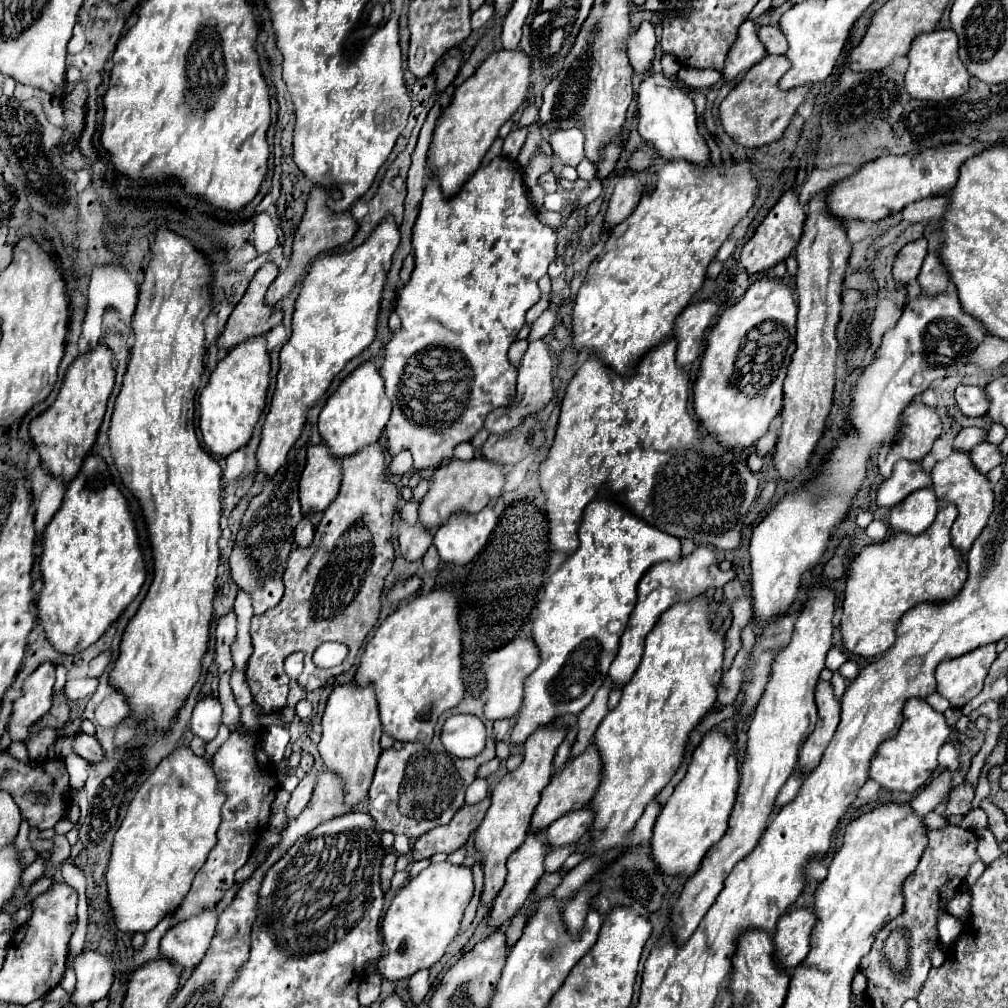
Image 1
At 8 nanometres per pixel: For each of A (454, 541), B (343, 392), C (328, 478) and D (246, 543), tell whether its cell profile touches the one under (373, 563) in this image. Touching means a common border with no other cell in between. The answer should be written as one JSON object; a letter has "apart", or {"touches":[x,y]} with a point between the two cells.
{"A":"apart","B":{"touches":[360,451]},"C":{"touches":[338,489]},"D":{"touches":[281,598]}}

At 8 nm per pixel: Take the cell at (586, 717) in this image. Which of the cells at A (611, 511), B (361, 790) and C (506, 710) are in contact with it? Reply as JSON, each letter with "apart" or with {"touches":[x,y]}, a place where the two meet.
{"A":{"touches":[592,699]},"B":"apart","C":"apart"}

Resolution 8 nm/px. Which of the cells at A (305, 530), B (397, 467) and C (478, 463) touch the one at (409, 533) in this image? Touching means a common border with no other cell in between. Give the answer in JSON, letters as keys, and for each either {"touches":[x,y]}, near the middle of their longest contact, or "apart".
{"A":"apart","B":"apart","C":{"touches":[425,528]}}

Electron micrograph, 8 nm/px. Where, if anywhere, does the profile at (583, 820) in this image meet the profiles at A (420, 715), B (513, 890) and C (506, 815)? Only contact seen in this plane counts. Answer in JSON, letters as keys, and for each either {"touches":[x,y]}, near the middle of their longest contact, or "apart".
{"A":"apart","B":{"touches":[546,841]},"C":"apart"}

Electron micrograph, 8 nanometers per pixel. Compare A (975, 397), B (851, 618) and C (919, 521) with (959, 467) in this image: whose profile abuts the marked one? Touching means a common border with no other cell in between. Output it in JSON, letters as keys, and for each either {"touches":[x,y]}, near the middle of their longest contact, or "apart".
{"A":"apart","B":{"touches":[951,527]},"C":{"touches":[936,495]}}

